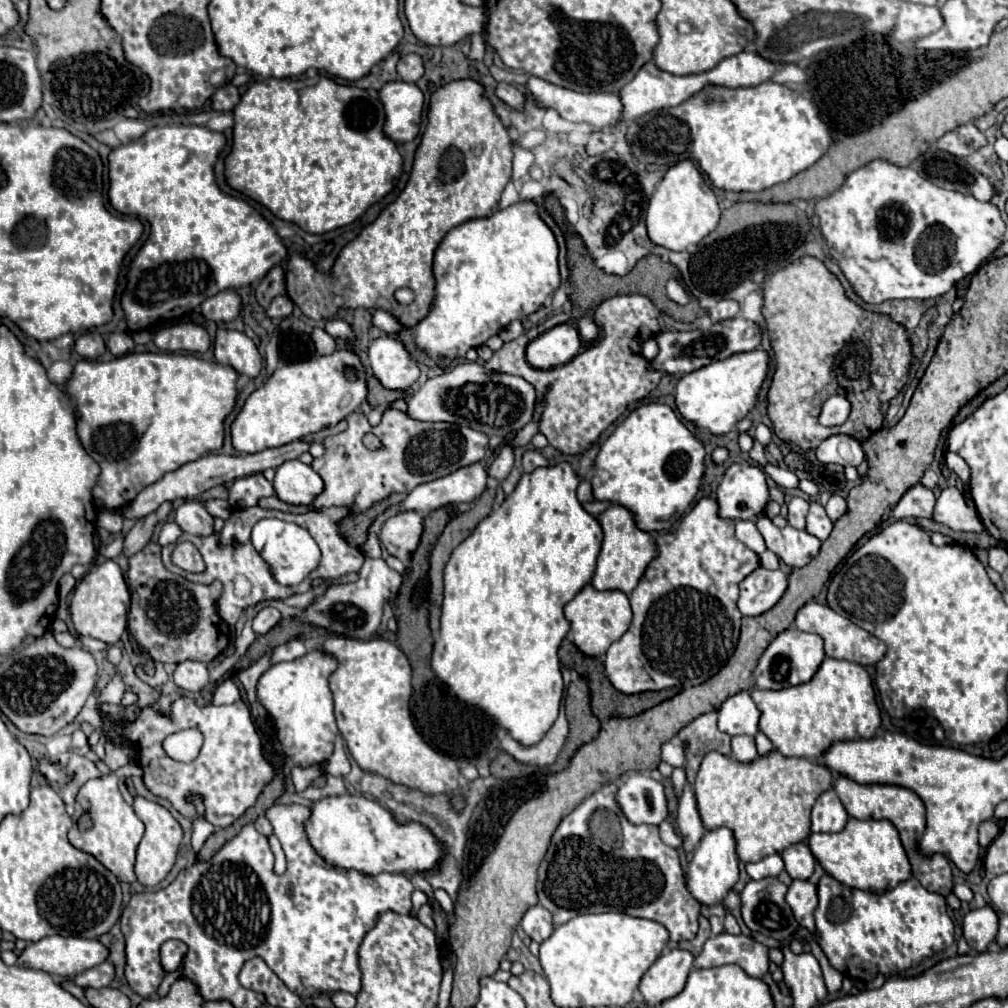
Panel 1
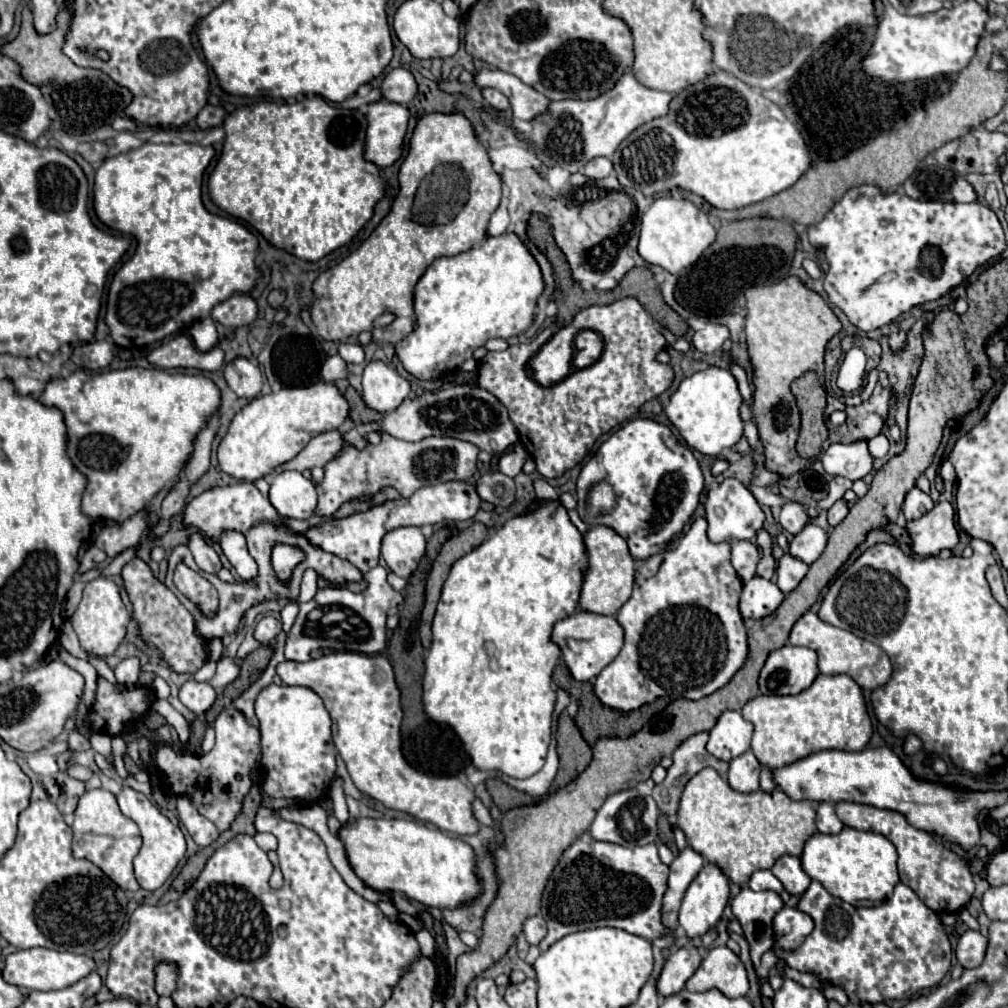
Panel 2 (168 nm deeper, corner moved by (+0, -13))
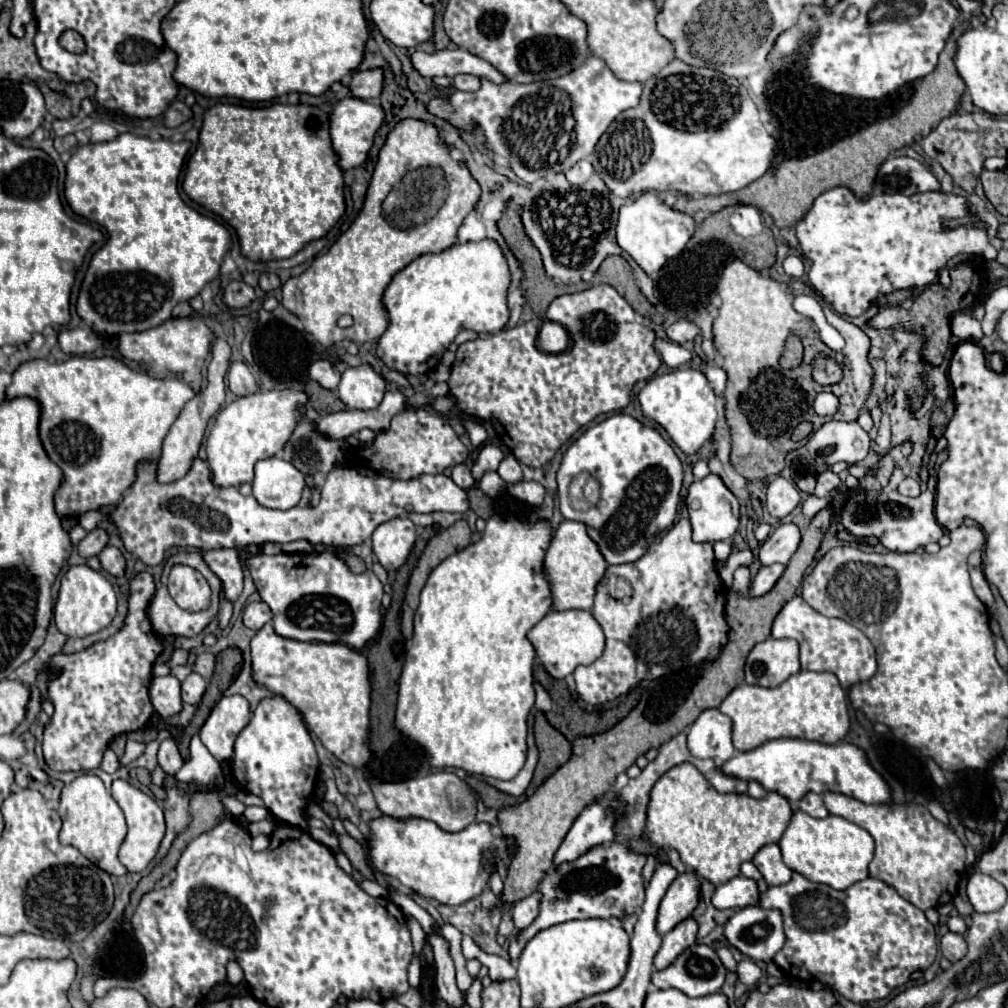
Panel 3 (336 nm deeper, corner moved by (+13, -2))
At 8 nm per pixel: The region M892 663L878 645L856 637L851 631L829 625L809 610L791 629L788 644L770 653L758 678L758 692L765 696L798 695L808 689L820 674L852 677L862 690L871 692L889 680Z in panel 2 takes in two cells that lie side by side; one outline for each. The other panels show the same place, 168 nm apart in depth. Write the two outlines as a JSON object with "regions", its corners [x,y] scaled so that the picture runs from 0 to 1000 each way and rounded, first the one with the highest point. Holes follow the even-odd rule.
{"regions":[[[[803,605],[798,608],[785,624],[782,639],[803,642],[811,647],[812,663],[813,669],[830,670],[837,669],[845,672],[855,685],[864,687],[882,675],[885,669],[885,658],[871,640],[867,640],[856,633],[849,632],[844,626],[832,624],[822,620],[812,612],[812,609]]],[[[779,639],[764,648],[752,673],[752,687],[759,690],[792,689],[813,670],[811,647]]]]}

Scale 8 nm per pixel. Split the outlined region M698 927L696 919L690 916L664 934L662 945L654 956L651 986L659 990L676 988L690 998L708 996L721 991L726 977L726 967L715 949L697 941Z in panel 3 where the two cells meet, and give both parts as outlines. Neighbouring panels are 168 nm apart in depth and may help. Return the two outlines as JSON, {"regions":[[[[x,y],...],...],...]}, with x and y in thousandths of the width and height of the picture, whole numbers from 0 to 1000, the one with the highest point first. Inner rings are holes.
{"regions":[[[[685,909],[659,927],[657,938],[649,948],[648,961],[658,962],[667,956],[679,942],[691,936],[692,920],[690,912]]],[[[691,935],[674,946],[673,950],[658,962],[648,961],[646,978],[654,982],[671,980],[685,990],[693,990],[693,988],[702,988],[702,986],[715,983],[720,964],[720,959],[716,956],[709,941]]]]}

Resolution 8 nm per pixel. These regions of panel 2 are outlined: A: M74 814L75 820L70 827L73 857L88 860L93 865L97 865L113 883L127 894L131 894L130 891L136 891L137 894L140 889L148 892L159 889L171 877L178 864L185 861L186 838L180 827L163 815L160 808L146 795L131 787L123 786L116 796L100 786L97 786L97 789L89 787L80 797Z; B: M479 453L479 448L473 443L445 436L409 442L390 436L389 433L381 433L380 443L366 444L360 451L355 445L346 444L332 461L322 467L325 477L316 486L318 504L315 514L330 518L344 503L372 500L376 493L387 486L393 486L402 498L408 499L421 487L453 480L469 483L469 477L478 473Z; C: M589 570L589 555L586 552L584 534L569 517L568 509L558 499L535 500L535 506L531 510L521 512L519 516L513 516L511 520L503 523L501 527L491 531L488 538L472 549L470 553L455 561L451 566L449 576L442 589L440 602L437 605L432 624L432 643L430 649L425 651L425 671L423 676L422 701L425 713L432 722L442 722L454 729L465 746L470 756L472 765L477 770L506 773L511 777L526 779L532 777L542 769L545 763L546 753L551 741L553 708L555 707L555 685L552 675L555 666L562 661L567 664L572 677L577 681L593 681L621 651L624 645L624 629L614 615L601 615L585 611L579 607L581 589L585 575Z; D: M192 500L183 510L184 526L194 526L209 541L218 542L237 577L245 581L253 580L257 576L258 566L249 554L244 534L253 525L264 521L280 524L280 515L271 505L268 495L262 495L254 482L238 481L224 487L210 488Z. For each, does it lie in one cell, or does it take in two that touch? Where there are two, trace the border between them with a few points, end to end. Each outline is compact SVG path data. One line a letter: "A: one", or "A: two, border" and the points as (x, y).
A: two, border (116, 796), (118, 807), (140, 832), (141, 845), (132, 866), (136, 883), (141, 888)
B: one
C: two, border (579, 607), (561, 618), (550, 632), (550, 638), (560, 649), (561, 658)
D: two, border (244, 533), (230, 528), (225, 529), (218, 536), (218, 542)

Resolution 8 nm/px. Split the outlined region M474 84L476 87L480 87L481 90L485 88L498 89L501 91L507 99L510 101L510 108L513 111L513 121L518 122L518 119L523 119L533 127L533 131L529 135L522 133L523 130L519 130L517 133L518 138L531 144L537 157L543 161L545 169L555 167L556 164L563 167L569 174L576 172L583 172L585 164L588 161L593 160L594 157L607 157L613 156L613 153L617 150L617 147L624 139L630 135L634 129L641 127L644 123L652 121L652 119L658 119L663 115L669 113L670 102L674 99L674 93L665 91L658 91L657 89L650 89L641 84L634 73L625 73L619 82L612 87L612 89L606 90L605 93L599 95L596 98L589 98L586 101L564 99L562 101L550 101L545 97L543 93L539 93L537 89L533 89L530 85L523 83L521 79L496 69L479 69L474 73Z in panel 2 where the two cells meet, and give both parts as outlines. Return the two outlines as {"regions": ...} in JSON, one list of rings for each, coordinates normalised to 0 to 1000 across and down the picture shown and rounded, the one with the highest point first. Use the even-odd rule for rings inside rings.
{"regions":[[[[475,68],[470,72],[470,83],[476,86],[494,88],[506,100],[506,107],[509,110],[509,120],[514,118],[528,122],[529,117],[536,113],[542,113],[545,109],[546,98],[541,96],[539,92],[535,92],[533,88],[529,88],[526,84],[519,82],[517,78],[492,68]]],[[[620,72],[614,81],[601,89],[600,92],[591,97],[584,97],[581,100],[560,98],[558,100],[546,100],[545,109],[542,113],[536,113],[534,116],[529,117],[526,126],[529,130],[525,134],[518,132],[515,129],[513,132],[514,137],[527,143],[533,156],[539,160],[541,168],[551,166],[552,163],[559,166],[564,173],[571,171],[578,171],[580,163],[588,159],[589,156],[602,156],[608,155],[612,146],[619,138],[625,134],[629,128],[636,126],[639,122],[653,118],[658,114],[664,112],[665,101],[669,98],[669,92],[660,90],[653,90],[652,88],[645,88],[636,83],[629,72]]]]}

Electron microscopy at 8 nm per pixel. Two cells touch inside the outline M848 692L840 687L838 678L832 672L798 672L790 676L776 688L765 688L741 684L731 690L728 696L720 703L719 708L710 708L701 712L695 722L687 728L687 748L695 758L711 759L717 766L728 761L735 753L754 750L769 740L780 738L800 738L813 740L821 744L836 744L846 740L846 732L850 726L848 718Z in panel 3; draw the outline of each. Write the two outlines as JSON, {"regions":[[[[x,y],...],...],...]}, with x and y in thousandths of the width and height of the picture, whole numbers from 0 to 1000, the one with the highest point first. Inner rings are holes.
{"regions":[[[[798,665],[787,669],[770,683],[735,679],[724,686],[711,704],[726,714],[726,739],[731,747],[748,744],[748,742],[756,740],[758,736],[774,732],[794,732],[814,738],[829,738],[841,732],[839,730],[841,720],[843,720],[841,704],[844,706],[844,702],[841,700],[841,687],[833,682],[829,670],[825,667]]],[[[704,702],[682,722],[682,742],[689,752],[705,753],[711,760],[731,747],[726,739],[726,714]]]]}

